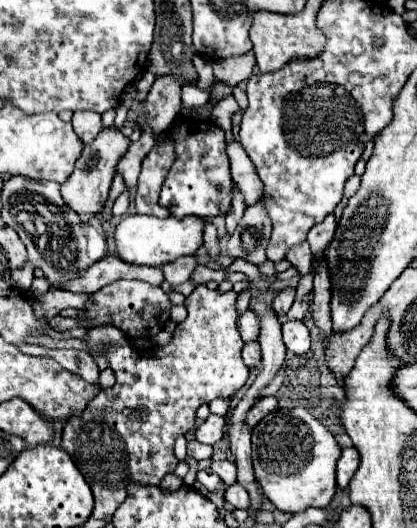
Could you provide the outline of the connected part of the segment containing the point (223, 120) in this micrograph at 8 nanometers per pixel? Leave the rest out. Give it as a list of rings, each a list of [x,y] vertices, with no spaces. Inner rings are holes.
[[[234,95],[218,101],[216,107],[212,109],[212,119],[214,119],[216,125],[218,125],[220,129],[224,129],[224,133],[226,133],[226,143],[232,143],[232,139],[234,139],[234,137],[232,137],[232,115],[234,115],[238,109],[240,109],[240,107],[238,107]]]

